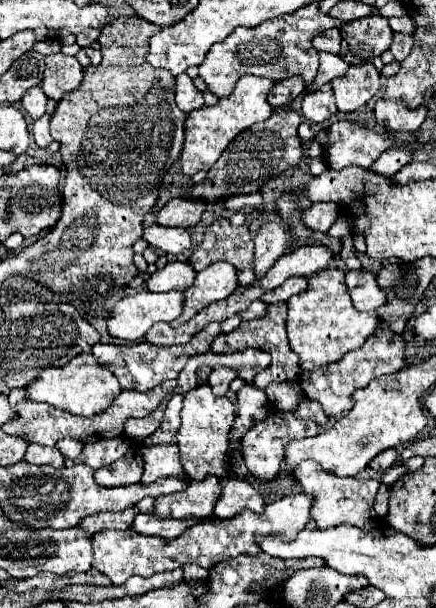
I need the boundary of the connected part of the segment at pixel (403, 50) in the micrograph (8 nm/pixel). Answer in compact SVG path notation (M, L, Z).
M394 34L394 42L390 46L390 52L396 62L402 62L412 50L412 36L408 34Z

